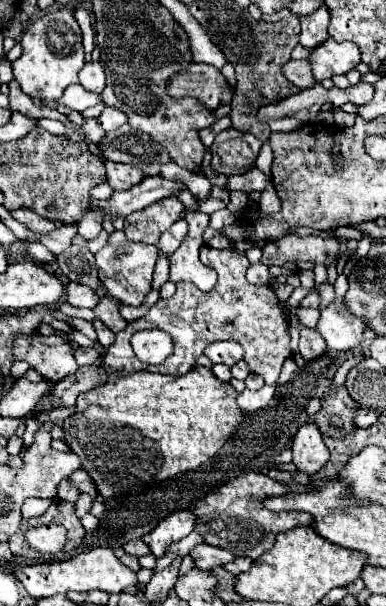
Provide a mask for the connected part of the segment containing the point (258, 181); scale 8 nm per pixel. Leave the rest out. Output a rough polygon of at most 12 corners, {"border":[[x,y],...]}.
{"border":[[253,167],[229,177],[229,191],[263,191],[269,177]]}

